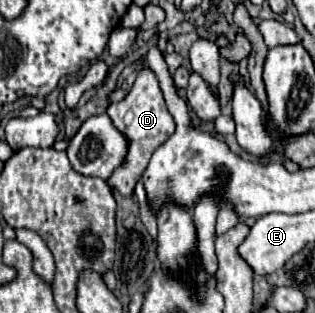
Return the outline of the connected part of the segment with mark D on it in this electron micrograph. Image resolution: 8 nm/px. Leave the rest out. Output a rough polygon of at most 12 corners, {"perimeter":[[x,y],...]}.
{"perimeter":[[151,68],[109,106],[129,138],[109,186],[133,194],[151,154],[175,132]]}

